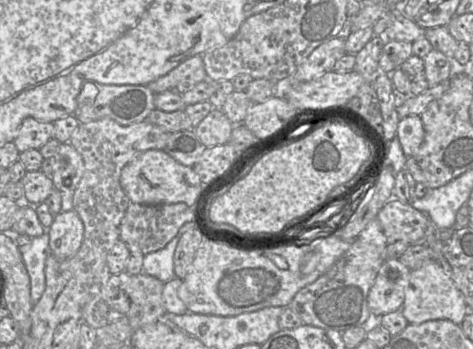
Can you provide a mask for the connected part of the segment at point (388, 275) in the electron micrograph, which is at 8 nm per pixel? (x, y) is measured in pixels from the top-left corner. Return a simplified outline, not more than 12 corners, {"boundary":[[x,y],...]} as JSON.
{"boundary":[[382,263],[368,294],[372,314],[401,310],[411,269]]}

